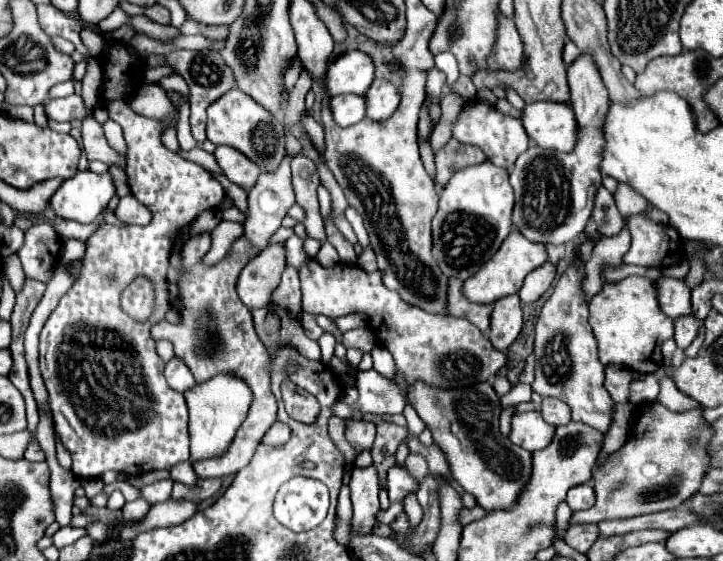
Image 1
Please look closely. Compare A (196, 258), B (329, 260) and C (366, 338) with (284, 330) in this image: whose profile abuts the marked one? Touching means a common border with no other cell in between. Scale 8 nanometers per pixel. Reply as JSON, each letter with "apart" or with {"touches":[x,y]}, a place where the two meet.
{"A":{"touches":[256,332]},"B":"apart","C":"apart"}

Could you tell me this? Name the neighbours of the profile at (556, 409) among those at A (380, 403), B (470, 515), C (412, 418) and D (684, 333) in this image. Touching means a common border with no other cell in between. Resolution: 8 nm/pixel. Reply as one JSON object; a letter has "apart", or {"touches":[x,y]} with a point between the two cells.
{"A":"apart","B":"apart","C":"apart","D":"apart"}

